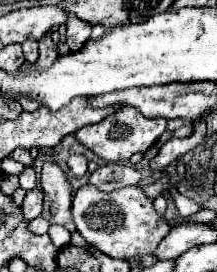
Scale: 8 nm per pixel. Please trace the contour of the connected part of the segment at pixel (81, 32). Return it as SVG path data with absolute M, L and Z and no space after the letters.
M69 16L65 26L67 26L67 40L65 40L65 44L69 46L69 50L75 52L77 48L83 48L83 44L91 36L91 26L85 24L83 20L77 20L77 16Z

